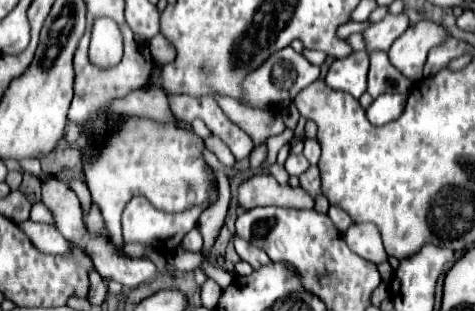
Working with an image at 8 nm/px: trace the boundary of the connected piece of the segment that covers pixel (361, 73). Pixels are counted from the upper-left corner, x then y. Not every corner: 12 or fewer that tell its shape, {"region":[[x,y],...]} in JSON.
{"region":[[367,52],[335,60],[325,76],[333,90],[359,98],[367,90]]}

